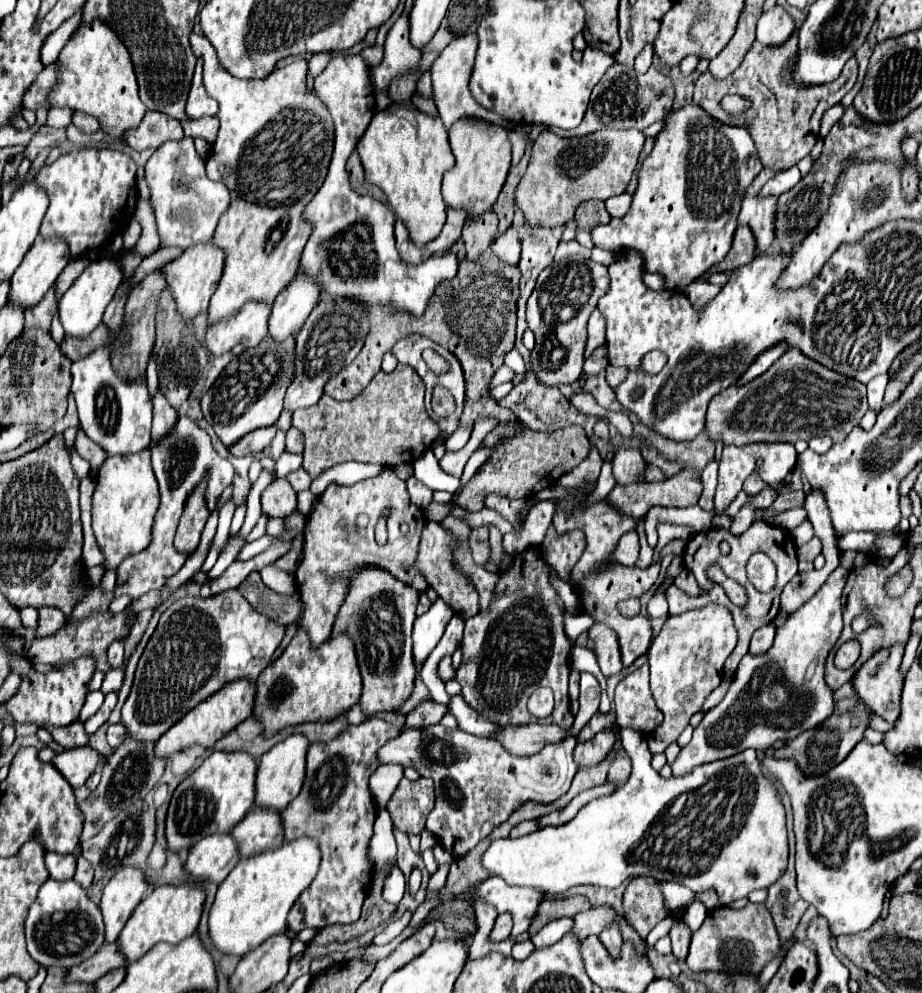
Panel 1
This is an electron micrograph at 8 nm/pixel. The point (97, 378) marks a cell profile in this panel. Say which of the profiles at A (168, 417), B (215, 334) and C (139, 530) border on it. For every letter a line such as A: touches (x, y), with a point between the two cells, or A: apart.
A: touches (151, 418)
B: apart
C: touches (128, 453)

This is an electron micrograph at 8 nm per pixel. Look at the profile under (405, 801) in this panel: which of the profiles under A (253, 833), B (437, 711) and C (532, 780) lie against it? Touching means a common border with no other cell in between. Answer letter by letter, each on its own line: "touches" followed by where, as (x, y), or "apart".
A: apart
B: apart
C: touches (434, 798)

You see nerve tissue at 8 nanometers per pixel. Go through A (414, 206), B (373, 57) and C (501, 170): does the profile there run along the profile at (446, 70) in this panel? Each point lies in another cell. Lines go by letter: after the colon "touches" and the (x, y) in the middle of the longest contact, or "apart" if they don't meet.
A: touches (442, 122)
B: apart
C: touches (478, 119)

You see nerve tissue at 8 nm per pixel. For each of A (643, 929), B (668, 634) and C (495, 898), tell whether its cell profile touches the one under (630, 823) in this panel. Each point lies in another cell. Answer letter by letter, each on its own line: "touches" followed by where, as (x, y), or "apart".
A: touches (647, 876)
B: touches (648, 746)
C: touches (518, 885)

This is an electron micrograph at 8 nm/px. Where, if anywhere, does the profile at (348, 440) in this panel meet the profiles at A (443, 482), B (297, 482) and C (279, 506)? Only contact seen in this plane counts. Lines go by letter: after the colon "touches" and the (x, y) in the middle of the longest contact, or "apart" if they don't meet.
A: touches (420, 455)
B: touches (307, 472)
C: apart

